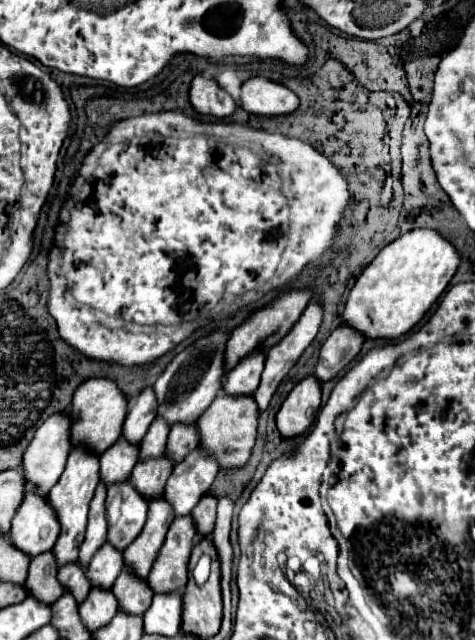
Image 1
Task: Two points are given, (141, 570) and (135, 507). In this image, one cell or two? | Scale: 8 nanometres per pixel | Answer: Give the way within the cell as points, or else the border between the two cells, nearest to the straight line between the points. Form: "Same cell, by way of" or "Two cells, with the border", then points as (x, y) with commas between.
Two cells, with the border (122, 552), (142, 532), (146, 524), (149, 502)

